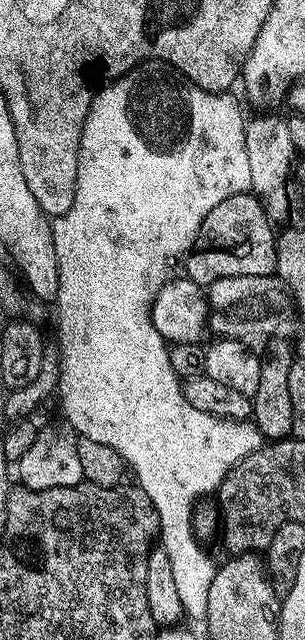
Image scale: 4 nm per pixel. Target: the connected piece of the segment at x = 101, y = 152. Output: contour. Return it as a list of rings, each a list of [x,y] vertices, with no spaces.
[[[156,62],[137,64],[126,75],[105,83],[93,95],[92,105],[86,114],[86,122],[82,126],[82,138],[78,146],[78,178],[74,190],[74,203],[70,205],[70,210],[66,210],[66,214],[55,217],[51,221],[54,254],[58,262],[58,294],[54,307],[56,307],[56,324],[60,327],[58,397],[60,396],[60,408],[64,411],[63,419],[76,431],[77,437],[90,442],[102,442],[102,446],[110,446],[118,450],[118,454],[130,469],[131,475],[132,472],[136,475],[135,483],[146,492],[150,502],[153,503],[154,510],[157,511],[160,523],[158,544],[166,550],[170,558],[172,576],[182,601],[184,615],[189,621],[192,619],[198,622],[204,620],[206,605],[210,598],[210,582],[214,582],[218,564],[217,561],[214,562],[208,557],[207,550],[200,545],[203,544],[201,537],[196,534],[194,523],[198,507],[196,499],[206,492],[215,493],[220,483],[226,478],[228,471],[238,462],[242,462],[242,458],[254,454],[254,450],[258,450],[260,445],[265,443],[265,438],[251,422],[224,420],[221,416],[206,414],[206,410],[198,410],[198,406],[190,406],[190,402],[186,402],[181,377],[177,376],[174,366],[170,366],[170,354],[168,353],[170,345],[162,338],[162,334],[158,334],[158,330],[154,330],[152,303],[158,290],[162,290],[164,283],[177,275],[182,261],[187,257],[193,242],[196,241],[196,232],[202,226],[206,214],[210,214],[210,210],[214,210],[218,202],[226,202],[226,198],[251,189],[250,161],[246,155],[246,130],[244,129],[246,115],[244,116],[239,102],[232,95],[231,91],[207,92],[206,89],[196,84],[177,78],[167,67]]]

